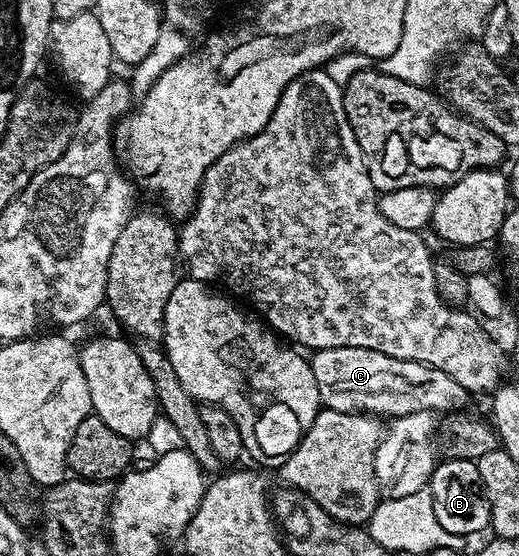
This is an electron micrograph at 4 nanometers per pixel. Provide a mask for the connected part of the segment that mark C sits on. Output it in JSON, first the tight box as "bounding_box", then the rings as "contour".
{"bounding_box":[309,347,471,417],"contour":[[[329,347],[314,351],[309,356],[312,377],[316,377],[316,389],[320,389],[320,401],[327,411],[340,413],[365,413],[375,417],[397,417],[408,413],[432,411],[450,413],[462,409],[471,392],[452,381],[448,373],[416,361],[404,361],[359,347]]]}

